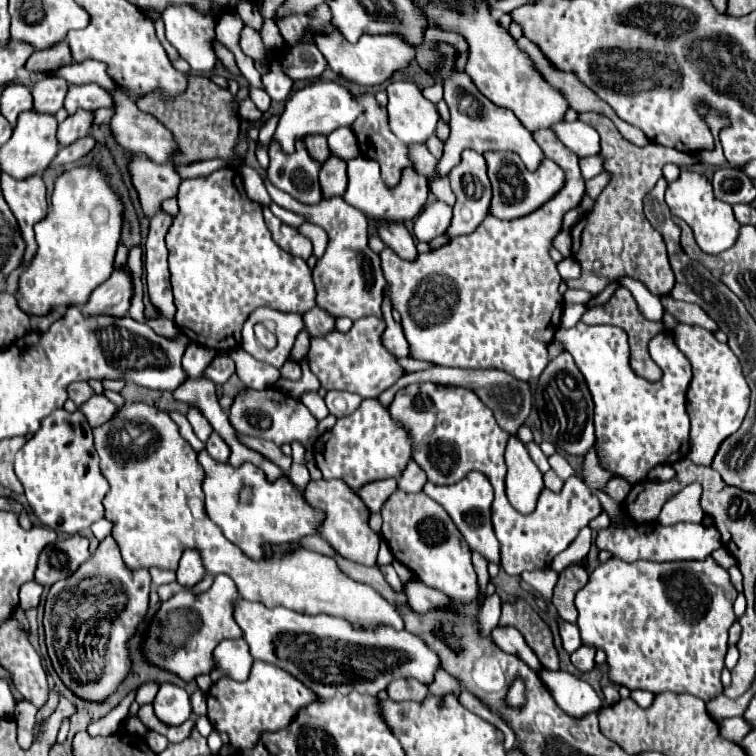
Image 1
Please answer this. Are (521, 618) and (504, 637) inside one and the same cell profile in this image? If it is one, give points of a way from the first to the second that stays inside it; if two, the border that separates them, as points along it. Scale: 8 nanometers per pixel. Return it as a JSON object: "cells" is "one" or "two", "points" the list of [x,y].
{"cells":"two","points":[[497,627],[516,627],[524,637],[526,644],[530,646],[540,659],[542,666],[545,666],[545,669]]}

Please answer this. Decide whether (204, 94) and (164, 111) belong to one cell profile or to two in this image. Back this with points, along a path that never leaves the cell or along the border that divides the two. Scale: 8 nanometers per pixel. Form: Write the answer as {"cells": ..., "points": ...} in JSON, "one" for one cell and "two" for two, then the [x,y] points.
{"cells":"one","points":[[184,101]]}

